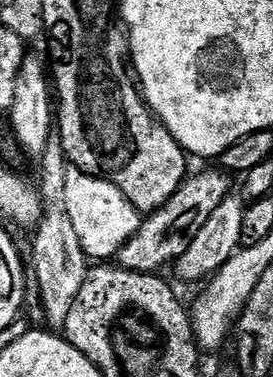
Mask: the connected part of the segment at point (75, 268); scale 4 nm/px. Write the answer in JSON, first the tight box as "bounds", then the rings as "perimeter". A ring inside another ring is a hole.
{"bounds":[33,135,89,330],"perimeter":[[[53,135],[46,153],[41,156],[41,185],[40,198],[43,201],[43,216],[36,230],[37,237],[33,243],[33,261],[37,273],[37,281],[43,299],[43,307],[47,317],[47,324],[52,330],[62,330],[68,321],[72,301],[80,292],[89,270],[89,263],[83,251],[70,251],[72,238],[72,222],[69,221],[68,211],[65,209],[65,177],[68,162],[63,143],[57,135]]]}

